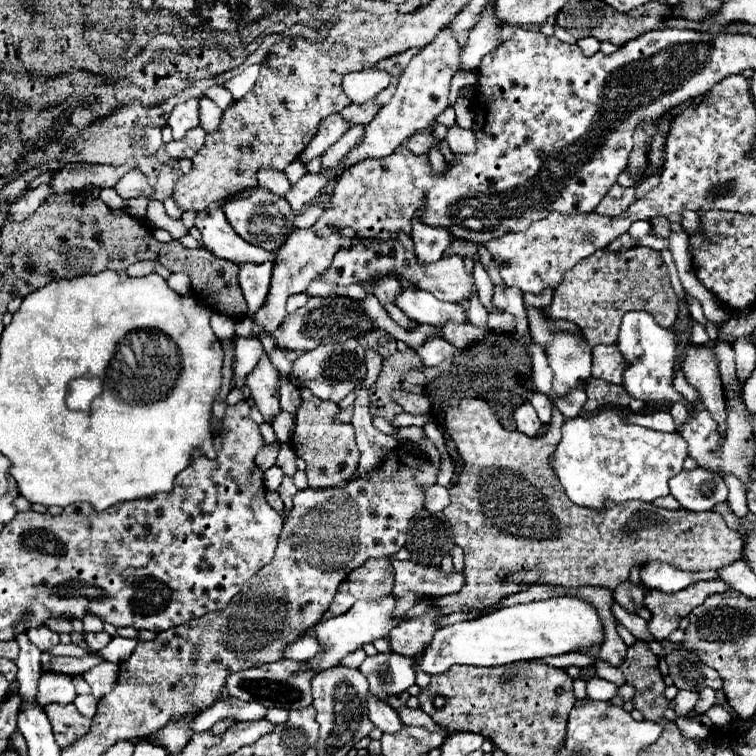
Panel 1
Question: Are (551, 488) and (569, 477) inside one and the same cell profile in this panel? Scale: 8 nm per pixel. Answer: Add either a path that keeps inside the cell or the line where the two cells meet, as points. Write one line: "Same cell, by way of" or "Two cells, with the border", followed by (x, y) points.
Two cells, with the border (561, 439), (550, 456), (551, 467), (566, 491), (567, 497), (572, 502), (578, 504), (578, 506), (585, 506), (592, 510)

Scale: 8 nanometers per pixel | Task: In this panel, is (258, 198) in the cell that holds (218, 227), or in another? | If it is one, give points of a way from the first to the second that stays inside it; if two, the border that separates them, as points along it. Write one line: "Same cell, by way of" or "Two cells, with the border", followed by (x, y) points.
Two cells, with the border (221, 204), (227, 221), (230, 222), (234, 230), (246, 242), (270, 252), (277, 252)

